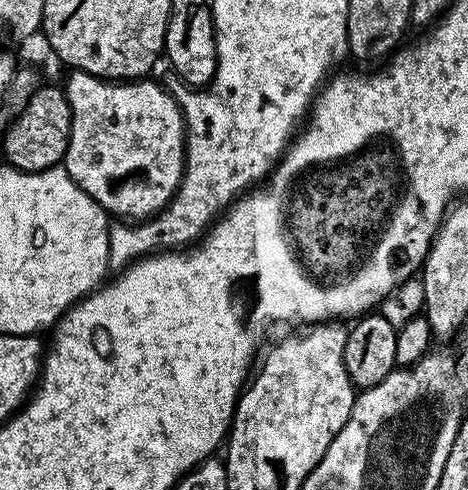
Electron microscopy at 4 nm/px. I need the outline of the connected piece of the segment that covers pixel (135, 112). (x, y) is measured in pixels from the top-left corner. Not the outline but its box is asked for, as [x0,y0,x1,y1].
[63,70,185,222]

